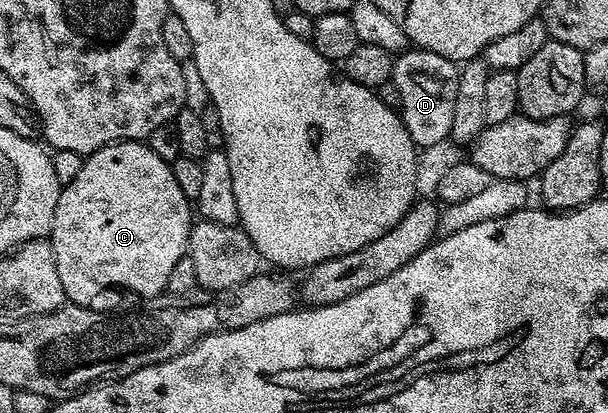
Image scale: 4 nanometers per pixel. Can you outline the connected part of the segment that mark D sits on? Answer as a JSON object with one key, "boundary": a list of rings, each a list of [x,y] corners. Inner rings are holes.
{"boundary":[[[406,49],[393,60],[391,82],[399,89],[399,114],[411,141],[418,148],[437,147],[446,142],[451,133],[451,117],[455,117],[455,89],[459,81],[459,67],[439,53]]]}

